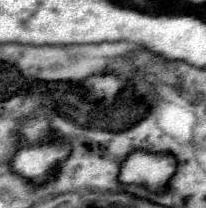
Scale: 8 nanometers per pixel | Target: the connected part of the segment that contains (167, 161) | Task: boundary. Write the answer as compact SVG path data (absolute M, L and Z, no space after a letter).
M143 149L133 151L121 165L121 183L145 185L151 191L161 191L167 187L171 175L175 173L175 157L167 153L147 153Z

